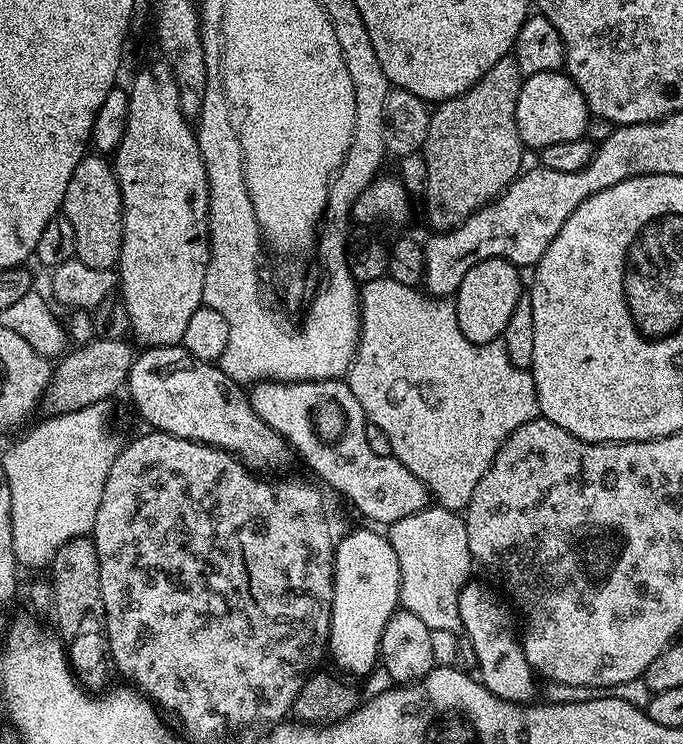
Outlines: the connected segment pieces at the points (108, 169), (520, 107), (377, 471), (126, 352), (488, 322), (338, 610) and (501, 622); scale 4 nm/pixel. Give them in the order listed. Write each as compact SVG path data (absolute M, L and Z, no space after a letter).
M88 154L78 162L70 186L66 186L62 214L74 226L76 259L86 262L86 266L115 269L122 250L124 207L113 165L104 160L103 155Z
M563 71L534 74L521 83L516 103L516 125L520 141L529 149L539 150L554 142L581 139L588 131L589 119L586 98Z
M343 379L338 380L261 380L253 383L250 388L250 399L253 410L258 414L258 418L262 418L262 422L266 422L266 426L273 428L277 434L283 436L288 441L291 451L296 452L333 488L336 492L345 492L348 495L348 500L365 516L365 521L375 522L380 526L389 526L398 522L400 518L405 518L406 515L414 514L416 511L421 511L423 508L429 507L430 493L420 479L414 474L410 474L410 470L406 470L406 466L402 466L402 462L398 462L395 456L379 456L374 454L374 450L370 450L370 445L366 442L366 434L364 433L364 411L362 406L358 406L358 398L354 398L354 394L350 391L347 383Z
M96 338L83 346L77 347L75 349L77 352L69 351L59 361L61 364L55 365L52 383L49 385L46 394L47 401L57 404L57 409L66 412L82 410L82 406L90 406L103 400L111 401L112 395L119 388L121 391L128 383L128 375L134 359L134 351L132 352L128 343L127 339L105 340Z
M498 258L478 262L473 268L466 270L466 278L462 278L458 286L454 303L458 326L470 342L491 344L503 337L506 322L510 322L510 314L514 311L514 306L518 306L518 298L522 294L520 272L517 265Z
M372 526L356 528L339 537L332 561L332 621L328 627L330 656L340 668L368 676L380 660L382 634L400 606L398 558L387 535Z
M466 583L458 598L458 612L461 615L462 629L474 644L480 683L499 700L511 700L513 705L520 706L535 697L532 695L536 692L538 676L526 658L523 643L517 639L517 629L516 632L512 629L512 616L508 613L509 605L507 603L504 605L500 601L501 593L497 592L491 592L484 584Z

